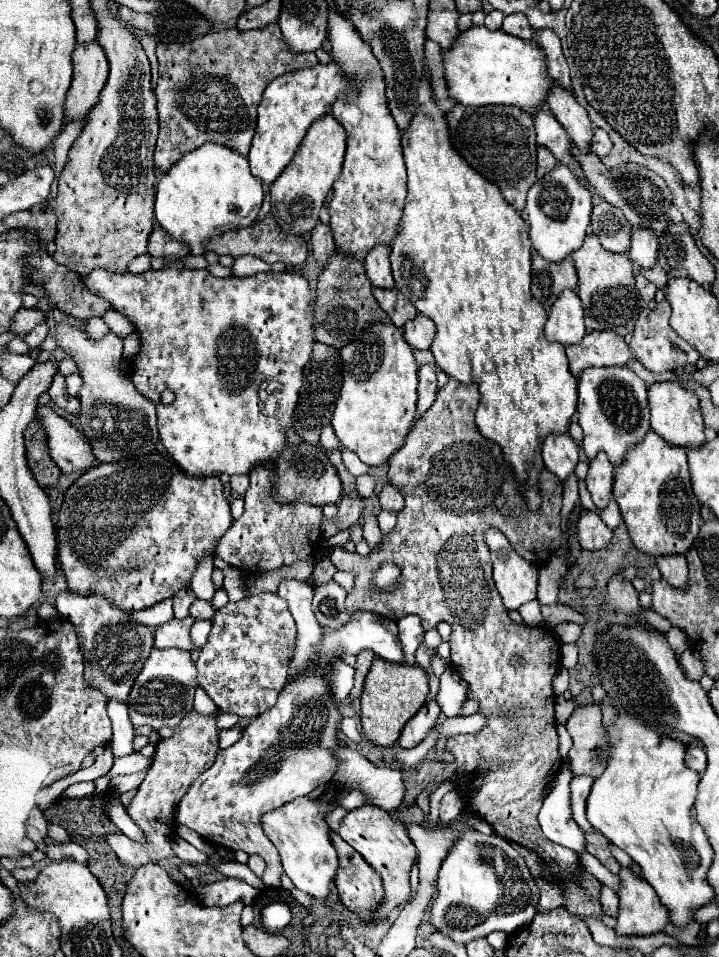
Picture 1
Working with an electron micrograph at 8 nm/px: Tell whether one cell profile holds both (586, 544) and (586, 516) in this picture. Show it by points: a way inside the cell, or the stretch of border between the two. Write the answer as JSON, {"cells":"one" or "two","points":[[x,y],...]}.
{"cells":"one","points":[[585,530]]}

